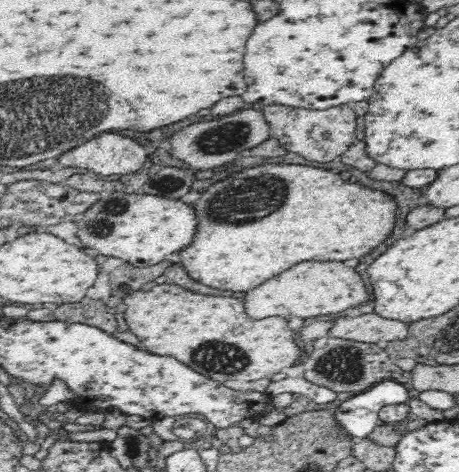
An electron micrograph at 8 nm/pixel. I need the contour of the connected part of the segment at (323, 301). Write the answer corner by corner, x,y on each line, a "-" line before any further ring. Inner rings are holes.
302,262
294,268
282,272
266,280
262,286
246,292
244,308
252,320
262,320
268,316
282,316
282,318
312,318
312,316
326,316
338,314
352,306
368,303
368,292
364,288
362,278
338,262

